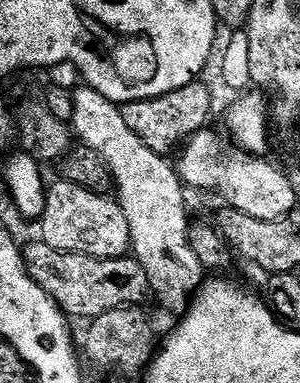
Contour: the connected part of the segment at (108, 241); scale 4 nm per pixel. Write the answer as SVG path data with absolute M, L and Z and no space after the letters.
M61 181L47 188L46 209L44 216L38 220L39 238L54 249L77 251L99 259L122 259L129 254L132 246L130 225L126 221L126 213L120 208L119 202L108 195L99 195L93 191L82 189L78 185Z

